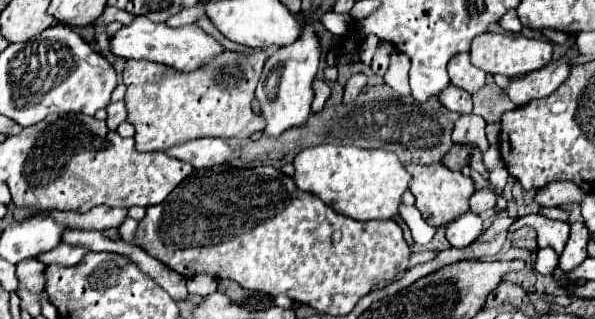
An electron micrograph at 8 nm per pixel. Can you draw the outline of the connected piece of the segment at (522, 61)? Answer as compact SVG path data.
M485 32L473 40L469 54L471 54L471 62L481 70L485 70L487 74L503 74L503 76L515 78L547 66L553 54L553 44L549 40L533 40L519 34Z

